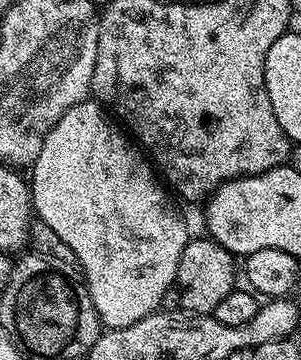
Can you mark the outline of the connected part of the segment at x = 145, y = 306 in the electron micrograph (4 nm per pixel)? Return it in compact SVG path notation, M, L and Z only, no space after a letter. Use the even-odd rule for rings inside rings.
M86 98L80 104L71 106L71 110L67 110L67 114L63 114L63 118L59 118L59 122L55 122L55 126L45 135L45 141L39 150L39 158L31 166L31 173L33 172L33 180L31 176L31 195L36 219L42 220L47 226L51 226L51 230L55 230L55 234L59 234L59 238L63 238L63 242L67 242L67 246L71 246L71 250L79 258L83 283L89 289L89 297L95 306L97 317L106 329L131 326L135 322L139 322L139 318L147 318L151 313L162 307L161 299L168 294L169 287L174 287L177 271L179 270L180 255L183 254L185 244L191 239L191 233L185 229L180 214L169 205L169 200L165 197L166 189L163 187L154 165L130 143L127 136L127 141L125 141L124 135L126 136L126 133L110 119L106 109L96 99Z

